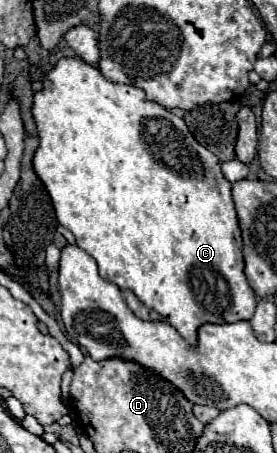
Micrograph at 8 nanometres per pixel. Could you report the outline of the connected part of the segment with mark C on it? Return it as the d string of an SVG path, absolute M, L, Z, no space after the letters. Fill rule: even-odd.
M62 57L62 59L58 59L58 63L52 67L52 71L42 79L42 89L34 95L32 115L34 115L36 127L38 127L38 149L36 149L36 153L34 153L34 161L32 161L32 165L34 165L34 173L36 173L38 179L44 183L44 187L46 187L46 191L48 191L52 203L54 203L54 211L56 211L56 219L58 219L58 223L64 225L64 227L68 227L68 229L74 233L74 237L76 237L76 245L78 245L80 249L84 249L90 257L96 259L96 263L98 263L98 271L100 271L100 277L102 277L102 279L106 279L106 281L118 285L120 289L132 289L132 291L136 293L136 297L138 297L146 307L158 311L158 313L160 313L160 315L162 315L162 317L164 317L164 319L166 319L166 321L168 321L168 323L170 323L170 325L172 325L172 327L184 337L184 341L190 343L190 345L196 343L196 331L198 331L198 327L200 327L202 323L232 323L232 321L240 321L240 319L250 319L250 317L254 315L256 295L254 295L254 291L252 291L252 287L248 285L246 275L244 275L242 235L240 235L238 217L236 217L236 209L234 209L234 201L232 201L232 193L230 193L230 191L232 191L232 183L230 183L228 179L224 179L224 175L222 175L222 171L220 171L220 161L218 161L218 157L216 157L214 153L210 153L206 147L202 147L202 145L192 137L192 133L190 133L190 129L186 127L184 119L180 119L178 115L170 113L166 107L162 107L162 105L158 105L158 103L154 103L154 101L148 101L148 99L146 99L146 93L144 93L142 89L132 87L132 85L120 85L120 83L112 83L112 81L108 81L108 79L100 73L98 67L84 63L80 57Z

